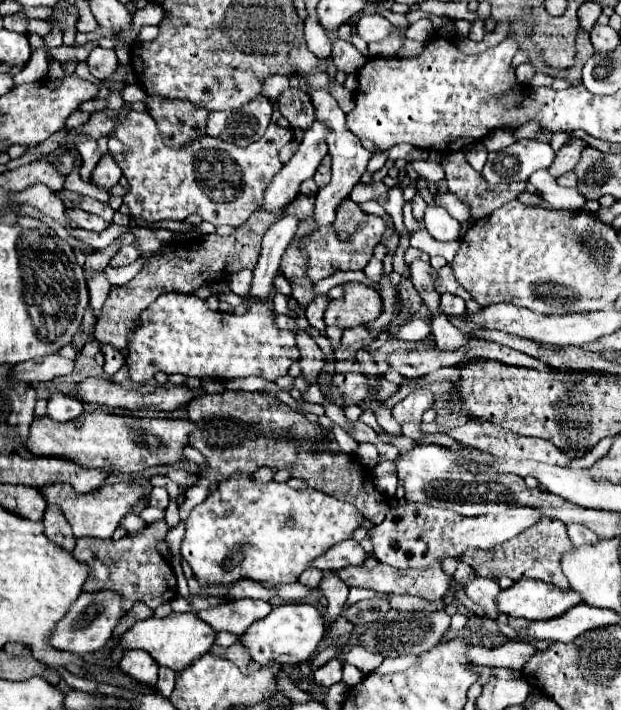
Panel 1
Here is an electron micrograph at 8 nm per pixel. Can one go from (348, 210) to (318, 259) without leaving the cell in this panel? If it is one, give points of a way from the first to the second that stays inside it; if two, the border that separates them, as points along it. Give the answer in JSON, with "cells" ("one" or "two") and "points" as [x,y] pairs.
{"cells":"two","points":[[332,225],[337,232],[337,237],[341,241],[348,241],[362,226],[365,226],[368,214]]}

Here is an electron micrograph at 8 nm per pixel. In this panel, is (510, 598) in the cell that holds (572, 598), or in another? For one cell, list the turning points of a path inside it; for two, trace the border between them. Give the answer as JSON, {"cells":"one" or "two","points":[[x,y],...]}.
{"cells":"one","points":[[553,610]]}

